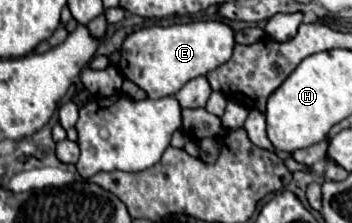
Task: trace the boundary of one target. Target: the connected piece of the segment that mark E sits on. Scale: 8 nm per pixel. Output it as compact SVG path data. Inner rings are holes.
M191 22L191 24L175 24L175 26L149 26L141 28L137 32L131 32L121 48L121 60L119 60L119 70L123 78L135 82L139 88L143 88L149 98L163 98L163 96L173 96L181 86L185 86L189 80L197 76L209 74L213 68L225 64L229 56L233 54L235 46L235 32L231 26L225 22Z

